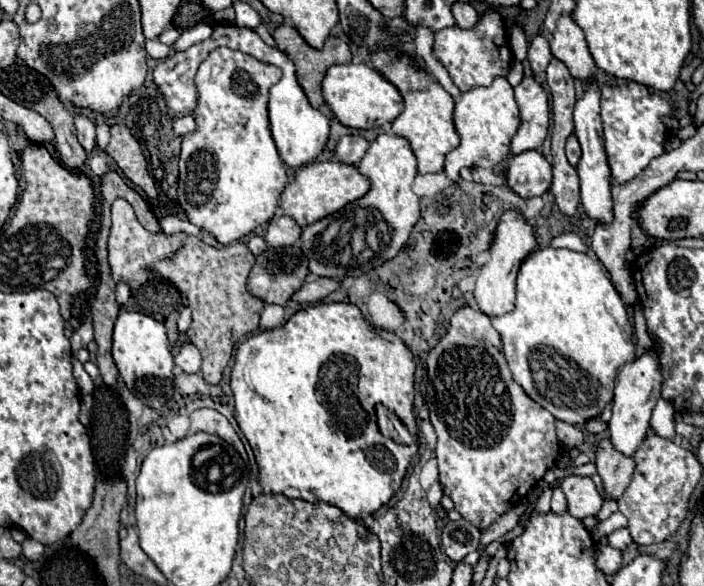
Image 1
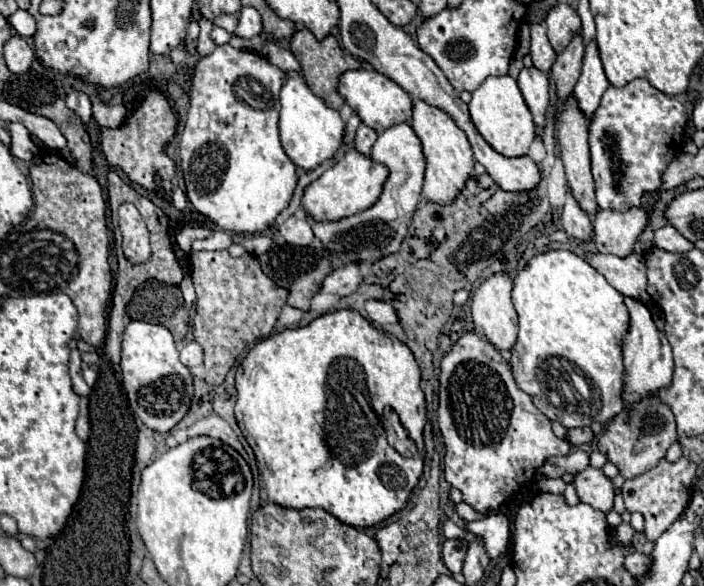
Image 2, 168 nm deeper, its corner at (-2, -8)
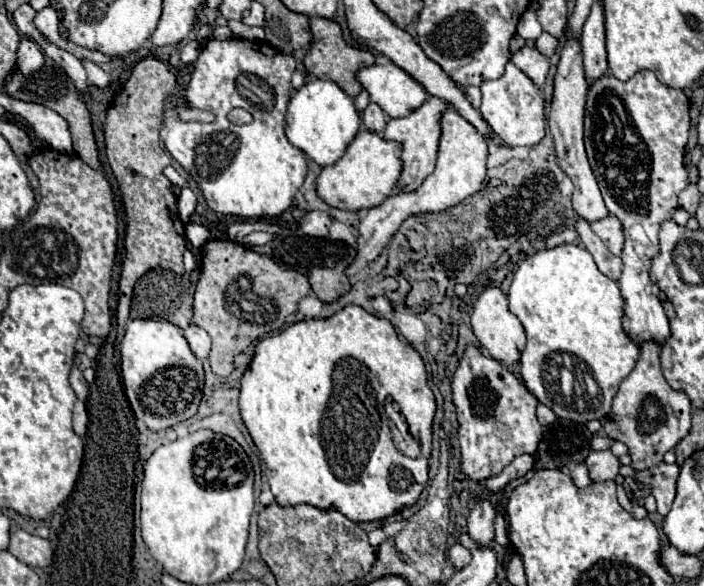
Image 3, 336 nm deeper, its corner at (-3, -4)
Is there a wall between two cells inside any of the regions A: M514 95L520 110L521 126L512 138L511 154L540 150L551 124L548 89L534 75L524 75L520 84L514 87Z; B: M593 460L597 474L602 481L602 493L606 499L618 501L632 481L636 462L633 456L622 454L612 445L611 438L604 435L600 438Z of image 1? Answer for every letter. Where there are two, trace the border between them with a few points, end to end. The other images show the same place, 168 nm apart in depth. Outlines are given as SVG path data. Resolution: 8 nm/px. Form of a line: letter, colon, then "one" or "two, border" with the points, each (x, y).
A: one
B: one

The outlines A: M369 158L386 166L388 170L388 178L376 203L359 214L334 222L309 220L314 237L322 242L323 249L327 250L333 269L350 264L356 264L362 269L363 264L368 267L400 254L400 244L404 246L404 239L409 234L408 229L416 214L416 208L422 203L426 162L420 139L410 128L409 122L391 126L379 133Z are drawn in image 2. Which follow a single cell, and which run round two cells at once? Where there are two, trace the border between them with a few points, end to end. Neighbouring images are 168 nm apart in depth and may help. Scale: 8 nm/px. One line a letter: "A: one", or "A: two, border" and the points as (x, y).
A: one

